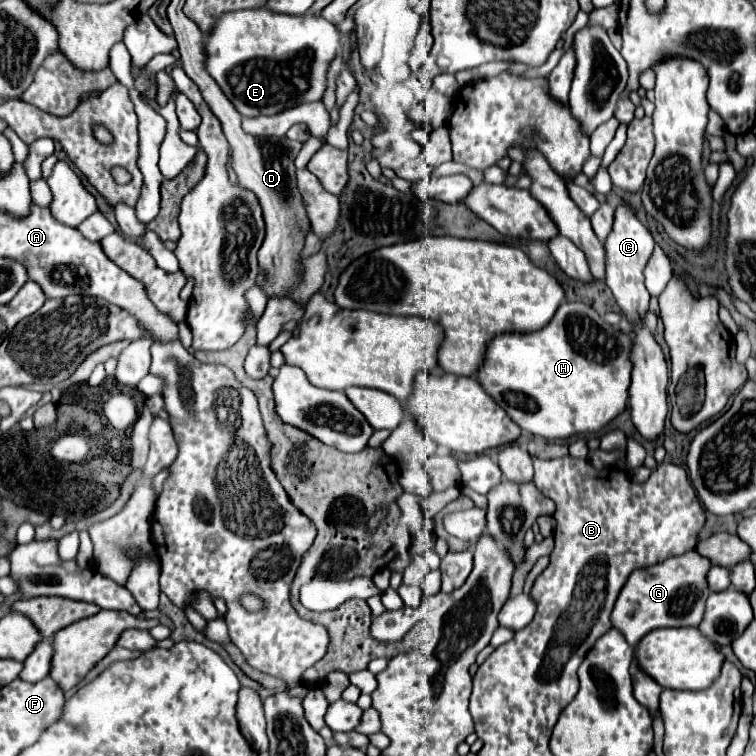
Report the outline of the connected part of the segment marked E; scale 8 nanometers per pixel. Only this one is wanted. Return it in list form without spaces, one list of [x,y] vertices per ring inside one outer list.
[[[268,8],[224,12],[214,24],[210,36],[204,36],[208,60],[206,72],[210,72],[214,82],[232,100],[234,108],[242,116],[278,114],[296,104],[322,98],[322,92],[326,90],[326,70],[330,60],[338,54],[340,38],[342,34],[336,30],[336,26],[322,16],[276,14]]]

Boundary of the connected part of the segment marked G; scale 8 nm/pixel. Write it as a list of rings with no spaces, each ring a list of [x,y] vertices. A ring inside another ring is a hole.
[[[690,550],[682,556],[664,560],[662,564],[634,570],[612,610],[612,626],[624,634],[632,648],[642,640],[642,636],[656,628],[698,626],[704,614],[704,602],[710,596],[706,584],[706,572],[710,566],[708,558],[700,556],[696,550]]]

